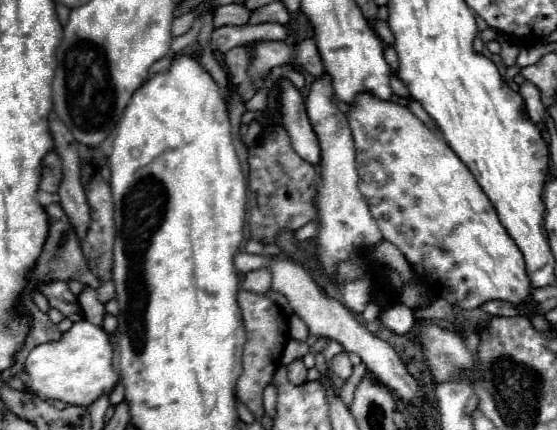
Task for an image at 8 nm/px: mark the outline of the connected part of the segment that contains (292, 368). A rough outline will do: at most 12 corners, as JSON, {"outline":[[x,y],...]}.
{"outline":[[302,360],[288,366],[288,380],[292,384],[306,382],[306,366]]}

